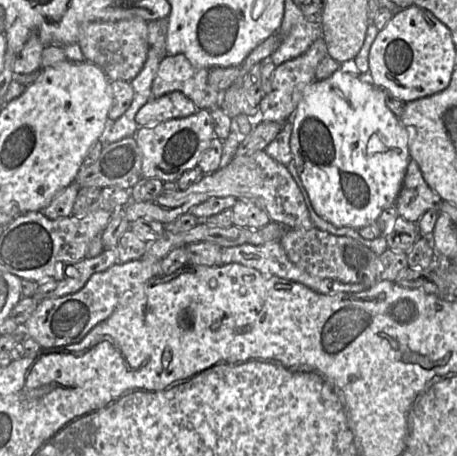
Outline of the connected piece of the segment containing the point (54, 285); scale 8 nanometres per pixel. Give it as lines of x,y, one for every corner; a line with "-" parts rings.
105,249
96,257
84,258
76,264
67,266
64,273
58,270
54,279
39,283
38,289
32,297
42,301
76,293
85,286
93,274
105,271
117,263
120,263
118,251

